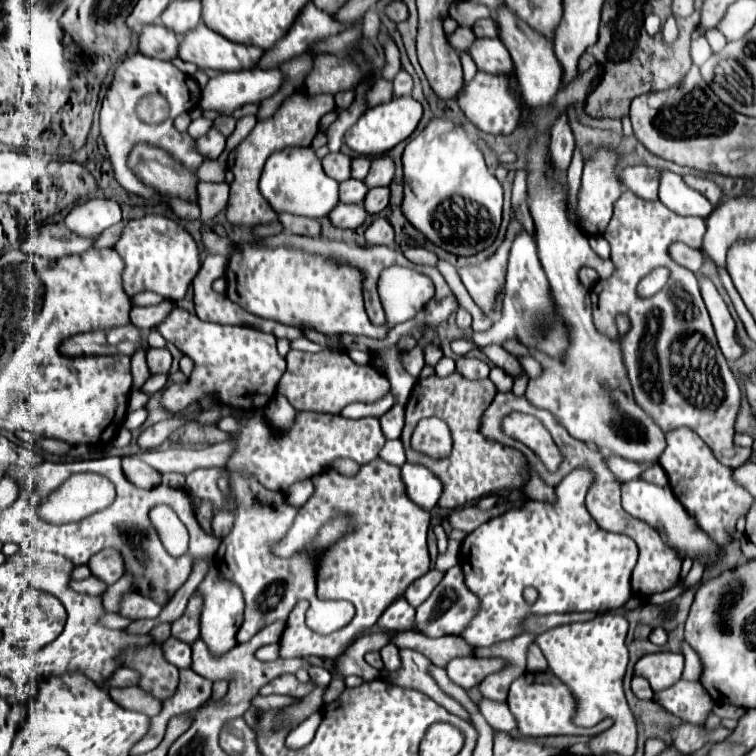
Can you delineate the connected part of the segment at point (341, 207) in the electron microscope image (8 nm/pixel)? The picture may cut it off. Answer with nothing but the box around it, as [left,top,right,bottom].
[328,204,366,228]

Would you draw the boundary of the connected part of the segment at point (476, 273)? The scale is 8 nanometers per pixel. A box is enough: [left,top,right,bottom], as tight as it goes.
[458,210,524,316]

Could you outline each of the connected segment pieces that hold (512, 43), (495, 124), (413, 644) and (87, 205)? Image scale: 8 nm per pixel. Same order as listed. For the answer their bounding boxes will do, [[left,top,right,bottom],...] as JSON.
[[494,6,562,108],[458,72,520,136],[368,626,474,666],[66,198,122,236]]

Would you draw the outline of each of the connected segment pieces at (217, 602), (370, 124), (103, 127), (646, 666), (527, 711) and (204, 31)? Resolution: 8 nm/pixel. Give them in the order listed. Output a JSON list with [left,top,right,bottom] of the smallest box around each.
[[198,568,244,654],[344,96,424,156],[100,52,204,198],[634,652,684,692],[508,672,612,738],[178,24,264,70]]

